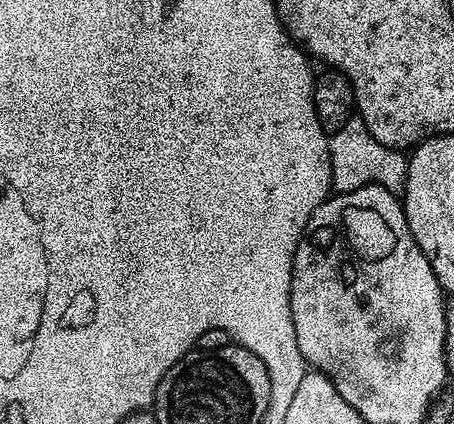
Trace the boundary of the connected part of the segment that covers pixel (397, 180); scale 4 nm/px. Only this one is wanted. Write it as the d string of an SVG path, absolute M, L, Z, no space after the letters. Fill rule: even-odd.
M362 120L347 121L345 127L330 134L329 144L331 146L331 187L335 193L357 191L366 185L380 185L385 187L385 191L396 195L401 195L405 191L408 154L393 147L385 147L385 143L377 143L377 139L369 135L369 127L365 127Z

